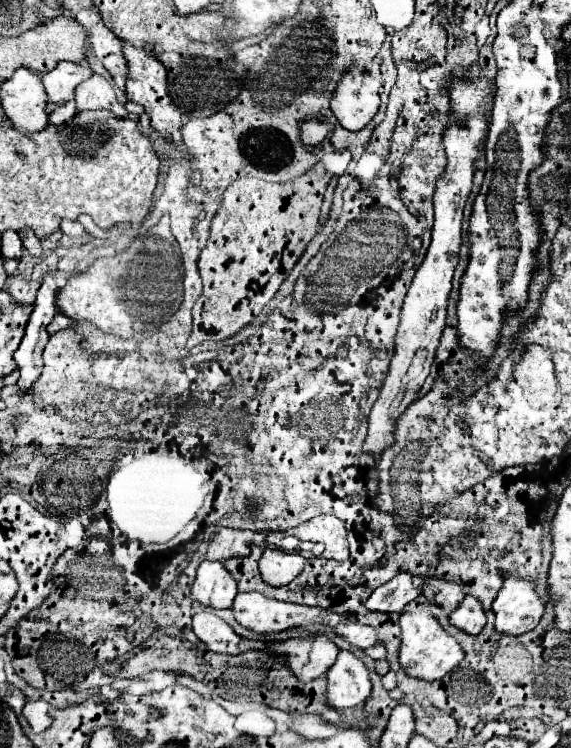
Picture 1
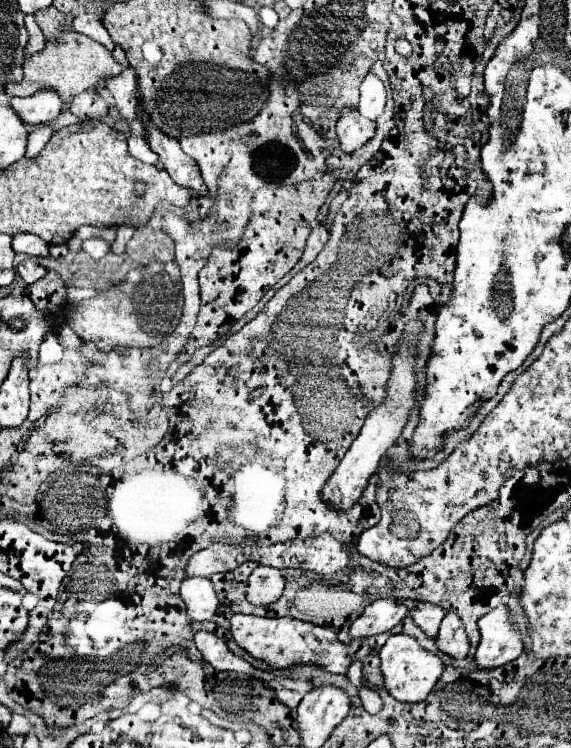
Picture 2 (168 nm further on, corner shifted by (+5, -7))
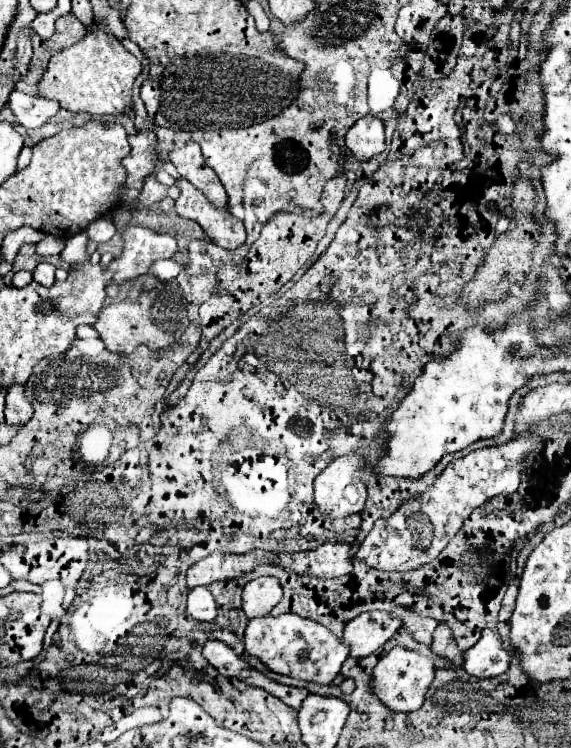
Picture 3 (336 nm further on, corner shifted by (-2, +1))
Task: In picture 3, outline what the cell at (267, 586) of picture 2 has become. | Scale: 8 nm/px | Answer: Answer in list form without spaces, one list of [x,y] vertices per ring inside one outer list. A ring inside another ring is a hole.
[[[256,578],[242,590],[242,610],[246,618],[268,616],[282,600],[282,586],[276,578]]]

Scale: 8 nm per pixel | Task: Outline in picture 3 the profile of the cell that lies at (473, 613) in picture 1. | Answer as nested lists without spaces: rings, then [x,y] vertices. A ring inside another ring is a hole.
[[[438,624],[438,628],[434,630],[434,636],[432,636],[432,652],[440,658],[446,658],[448,662],[460,666],[462,664],[462,652],[456,650],[456,646],[452,644],[452,634],[448,632],[448,626],[446,624]]]

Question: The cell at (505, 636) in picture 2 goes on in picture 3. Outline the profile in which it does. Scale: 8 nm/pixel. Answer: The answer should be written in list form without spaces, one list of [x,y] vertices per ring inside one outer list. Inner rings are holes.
[[[484,630],[480,642],[464,652],[462,668],[476,678],[496,678],[508,670],[510,652],[502,648],[498,632]]]

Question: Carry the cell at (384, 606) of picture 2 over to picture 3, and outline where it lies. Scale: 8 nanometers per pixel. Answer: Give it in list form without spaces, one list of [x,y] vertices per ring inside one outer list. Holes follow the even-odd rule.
[[[364,612],[346,624],[342,642],[350,648],[352,658],[366,658],[384,646],[400,626],[402,622],[390,618],[388,612]]]

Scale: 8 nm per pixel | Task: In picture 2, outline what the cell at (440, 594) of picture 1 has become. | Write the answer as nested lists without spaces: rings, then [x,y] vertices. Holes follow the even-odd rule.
[[[415,602],[411,606],[409,614],[425,630],[427,636],[435,636],[437,630],[439,630],[439,624],[441,624],[441,620],[447,612],[441,606],[435,606],[435,604],[429,604],[429,602]]]

